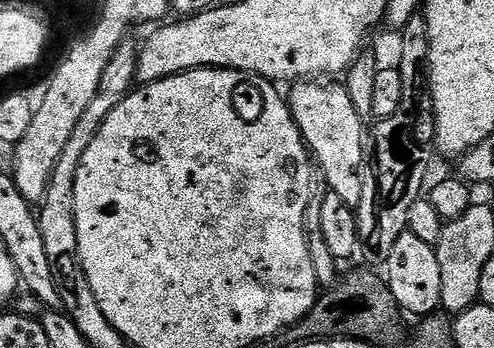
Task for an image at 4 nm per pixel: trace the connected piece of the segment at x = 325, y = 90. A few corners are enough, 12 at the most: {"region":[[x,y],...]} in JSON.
{"region":[[294,83],[287,103],[328,191],[363,198],[363,121],[344,83]]}

